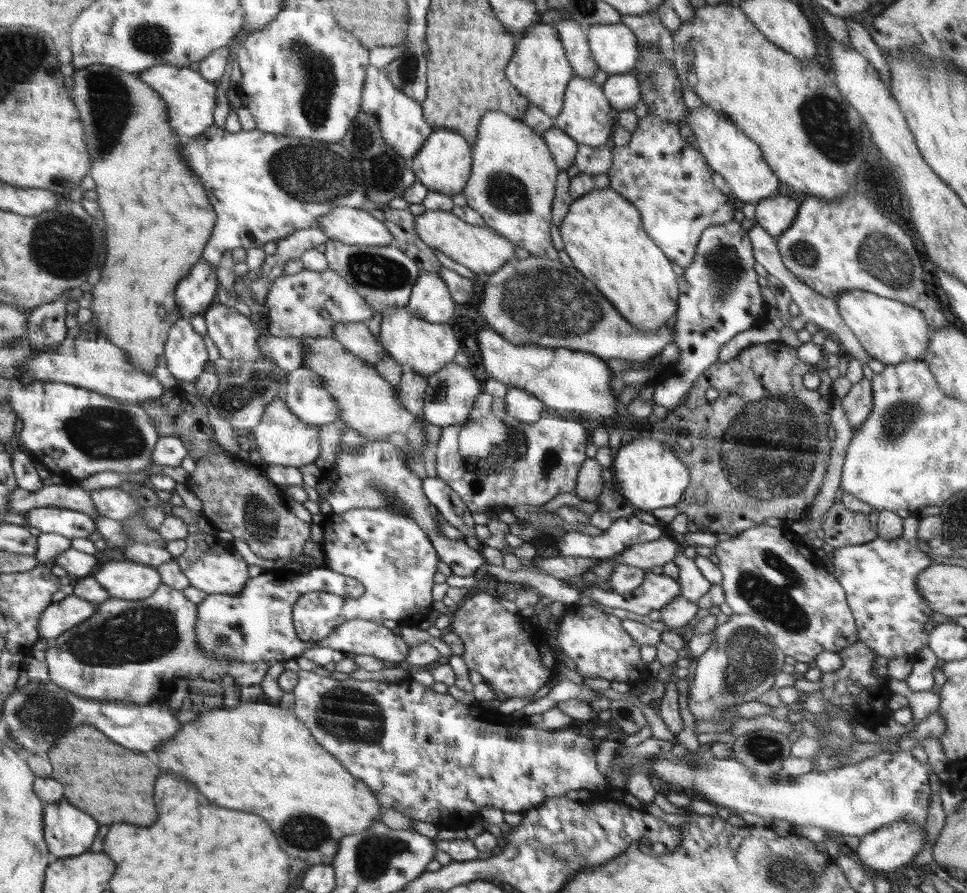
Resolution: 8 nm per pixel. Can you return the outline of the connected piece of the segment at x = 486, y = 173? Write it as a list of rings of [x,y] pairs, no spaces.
[[[488,110],[480,121],[477,141],[472,145],[472,150],[474,161],[471,178],[463,190],[467,206],[473,208],[487,226],[512,242],[514,247],[524,248],[532,257],[559,259],[558,251],[550,240],[550,220],[558,166],[542,134],[536,134],[527,123],[510,114],[501,110]]]

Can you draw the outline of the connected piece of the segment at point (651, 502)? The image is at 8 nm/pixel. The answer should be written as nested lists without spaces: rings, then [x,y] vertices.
[[[654,438],[635,440],[614,450],[611,468],[614,472],[613,483],[619,492],[642,511],[675,506],[690,482],[688,467],[684,466],[677,453]]]

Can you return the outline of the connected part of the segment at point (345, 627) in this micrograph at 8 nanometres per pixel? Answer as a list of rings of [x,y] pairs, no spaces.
[[[353,618],[352,621],[341,624],[328,637],[318,641],[316,647],[318,646],[390,662],[405,660],[409,653],[409,646],[392,629],[362,618]]]

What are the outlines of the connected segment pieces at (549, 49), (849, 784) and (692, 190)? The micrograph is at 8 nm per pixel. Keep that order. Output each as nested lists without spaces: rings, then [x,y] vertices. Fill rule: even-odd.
[[[540,23],[529,28],[516,46],[516,58],[507,65],[507,78],[512,78],[512,86],[548,116],[558,117],[566,100],[567,86],[572,81],[570,60],[564,56],[564,48],[558,42],[556,26]]]
[[[912,750],[898,753],[882,752],[874,758],[868,758],[856,765],[843,766],[838,769],[810,772],[798,776],[798,782],[776,782],[776,784],[762,785],[753,778],[749,769],[735,759],[718,759],[704,762],[702,766],[694,768],[686,757],[678,758],[671,753],[661,754],[652,760],[650,764],[644,765],[646,773],[650,777],[656,776],[661,782],[667,785],[680,786],[683,793],[688,797],[697,797],[711,804],[731,808],[732,813],[751,812],[766,818],[780,818],[788,820],[792,824],[810,824],[820,826],[826,830],[834,830],[843,835],[858,836],[860,839],[866,834],[883,828],[893,822],[913,822],[913,824],[925,824],[930,807],[930,783],[928,781],[927,765],[921,764],[912,755]]]
[[[648,112],[638,121],[630,142],[626,146],[612,148],[613,161],[607,175],[609,187],[639,209],[644,230],[654,244],[661,248],[670,262],[686,269],[694,260],[696,246],[704,230],[733,220],[740,203],[731,194],[724,195],[714,186],[704,155],[682,140],[679,128],[680,123],[660,120]]]

